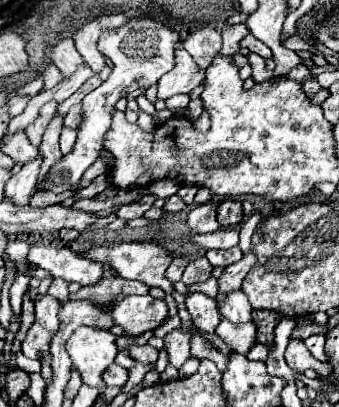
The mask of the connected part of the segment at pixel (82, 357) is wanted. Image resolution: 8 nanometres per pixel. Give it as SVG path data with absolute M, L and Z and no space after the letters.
M82 326L70 336L66 350L72 358L72 364L80 370L82 382L96 388L106 388L102 382L102 372L118 354L116 336L110 330Z

